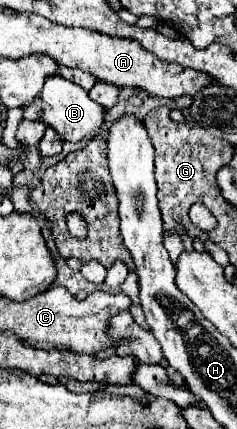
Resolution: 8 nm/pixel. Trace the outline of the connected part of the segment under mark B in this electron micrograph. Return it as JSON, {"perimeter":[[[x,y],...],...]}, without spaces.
{"perimeter":[[[51,75],[47,83],[43,83],[43,91],[39,99],[35,99],[29,105],[23,105],[23,119],[27,121],[43,121],[49,127],[53,127],[61,139],[65,141],[81,141],[85,135],[97,133],[99,127],[103,125],[103,113],[105,109],[95,103],[87,91],[83,91],[79,85],[63,79],[61,75]]]}

